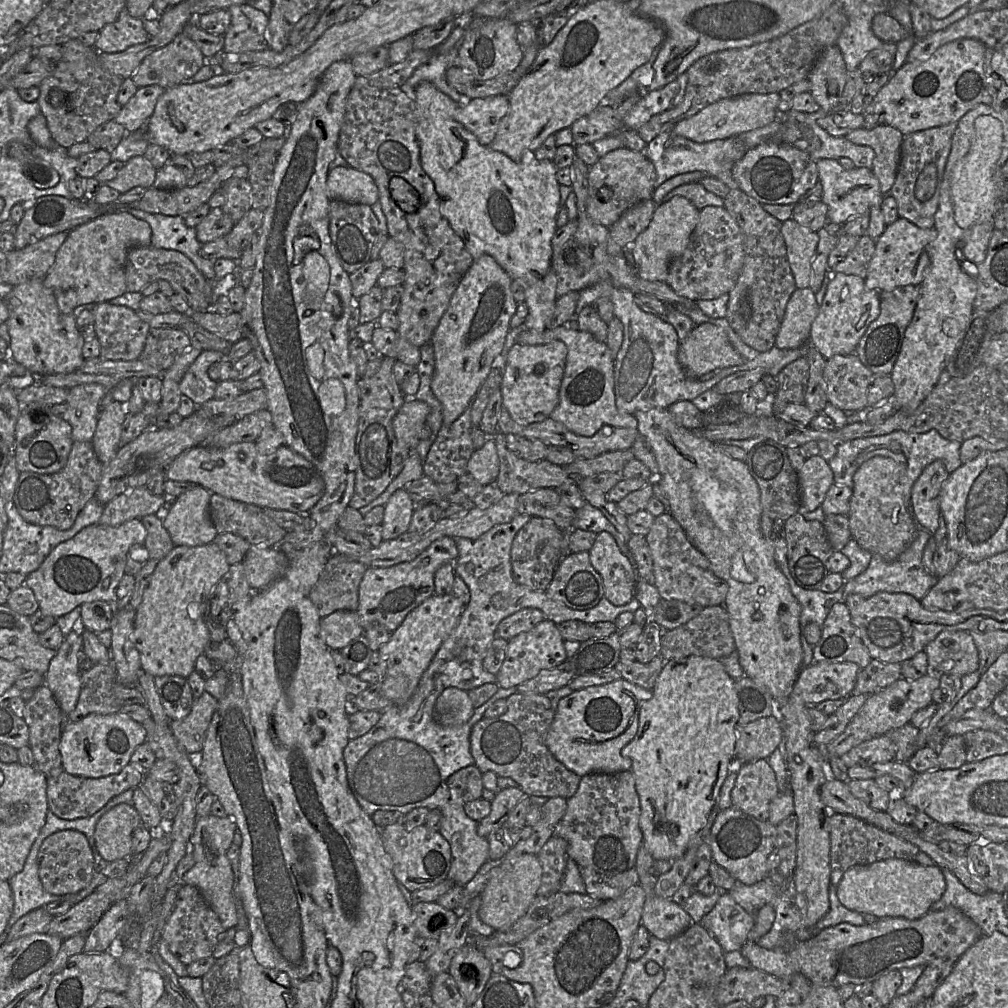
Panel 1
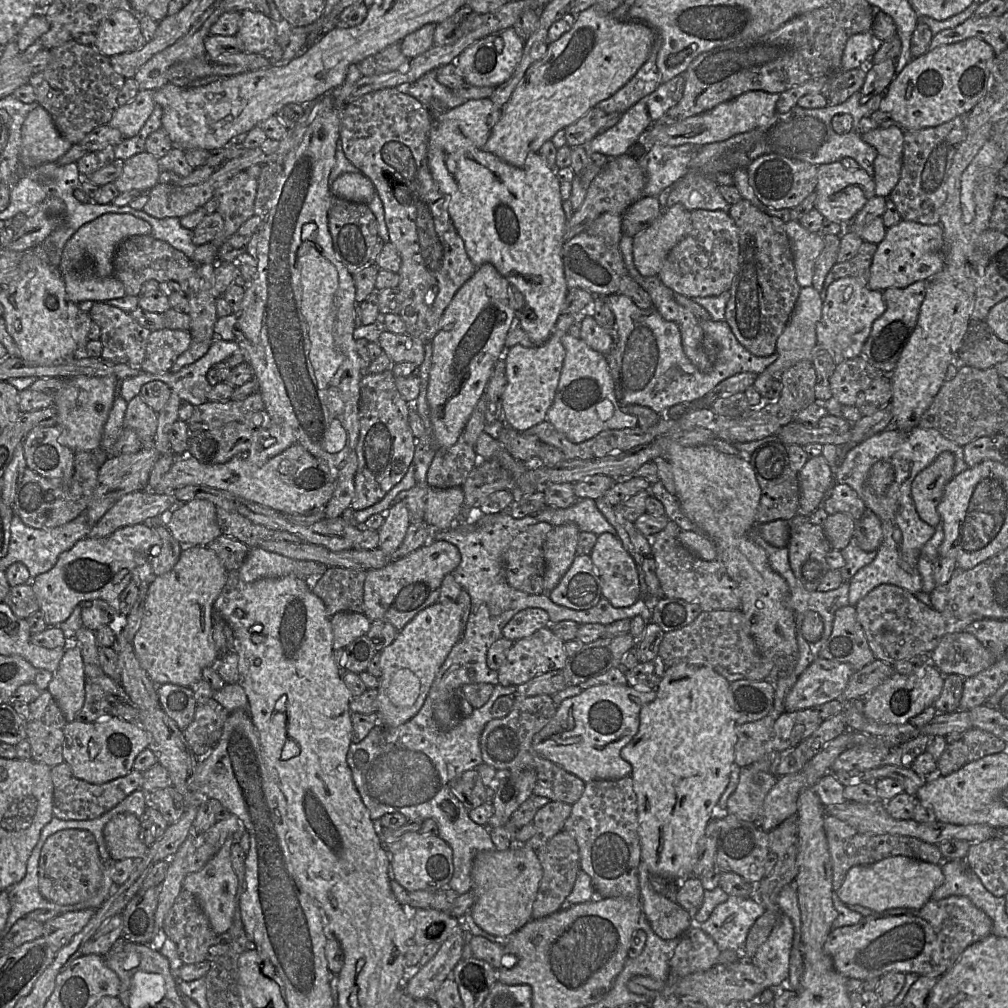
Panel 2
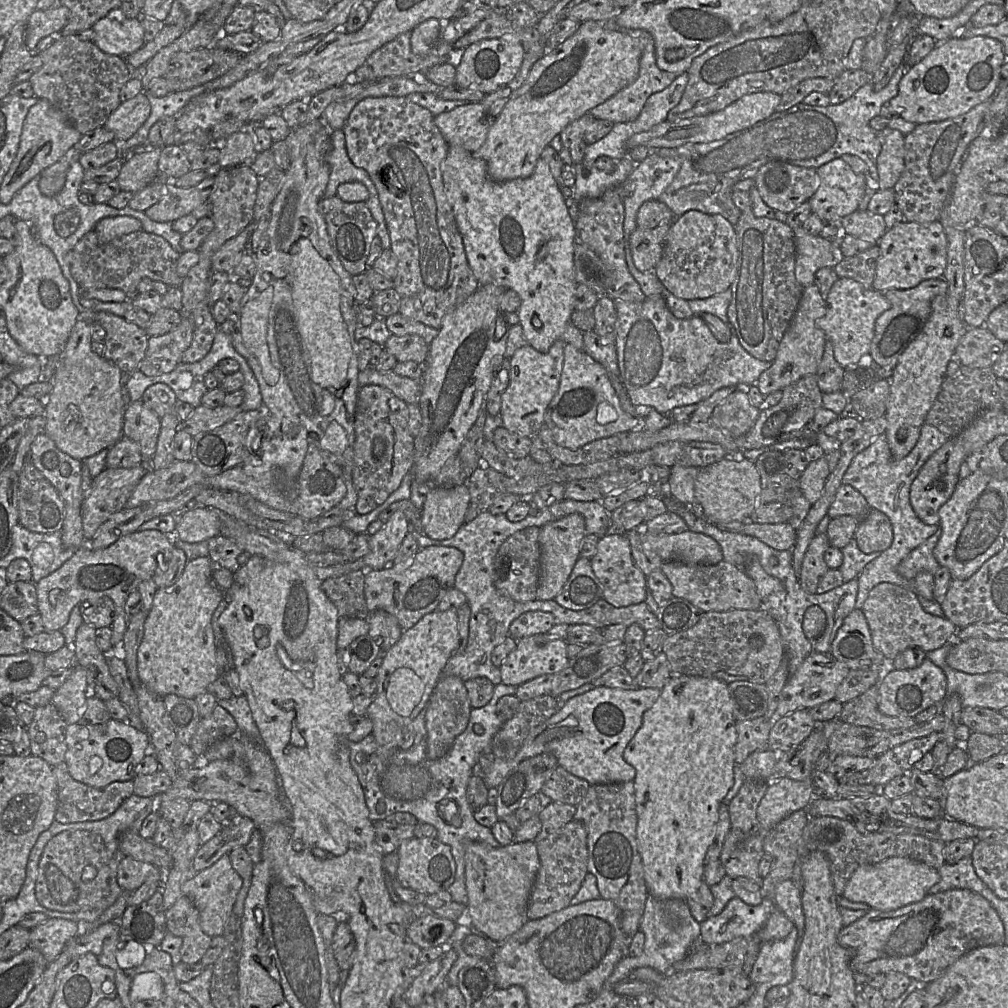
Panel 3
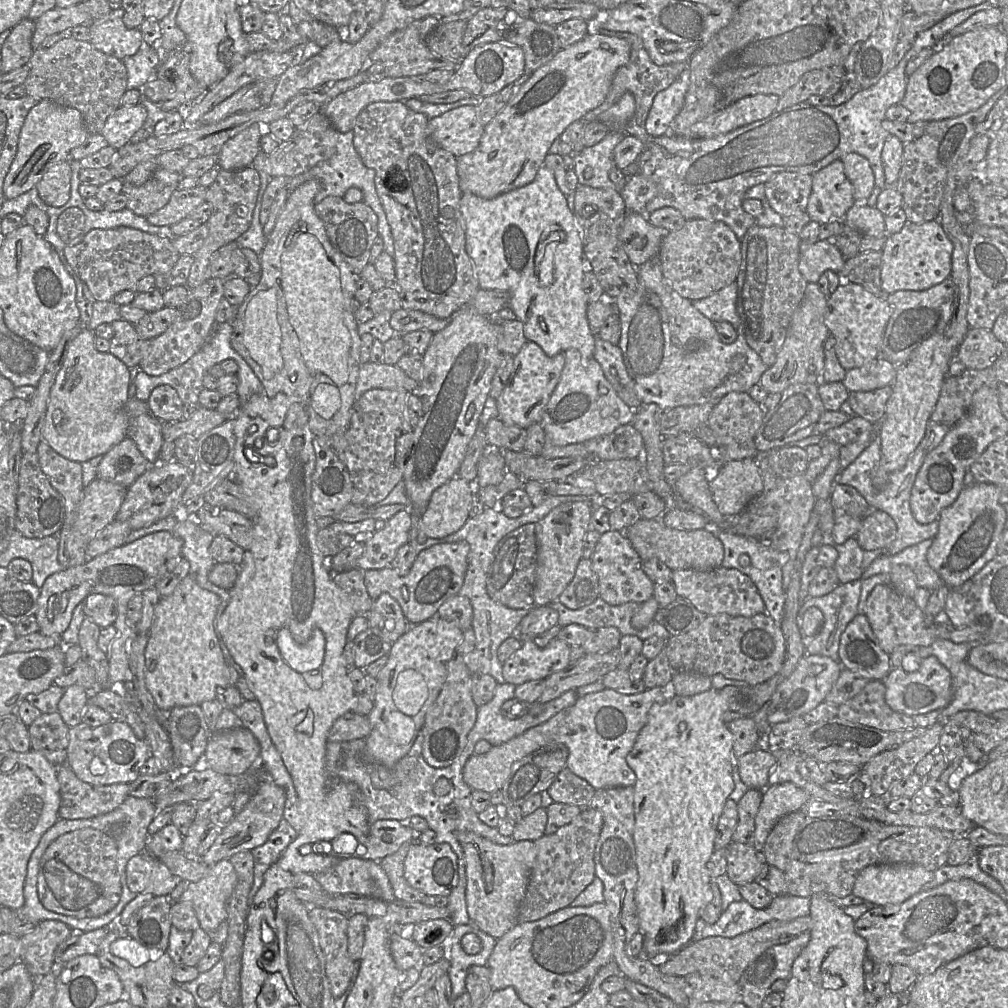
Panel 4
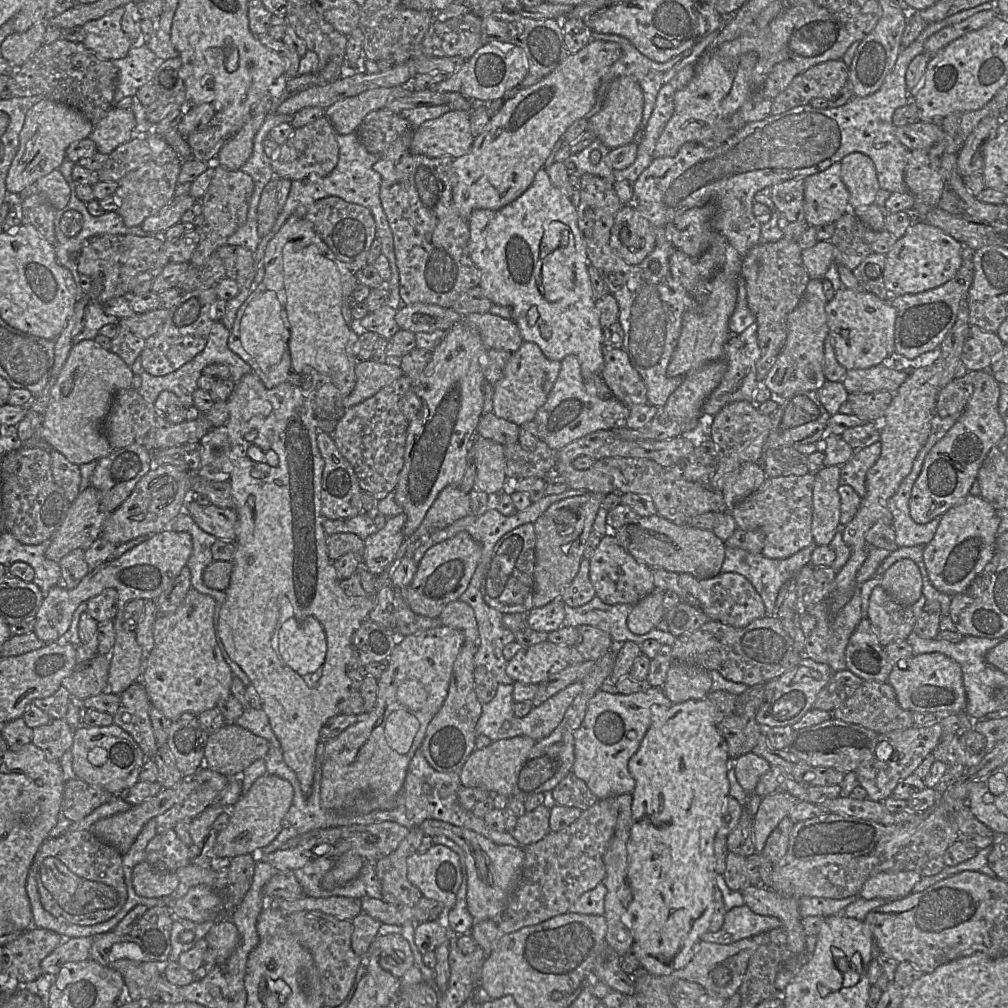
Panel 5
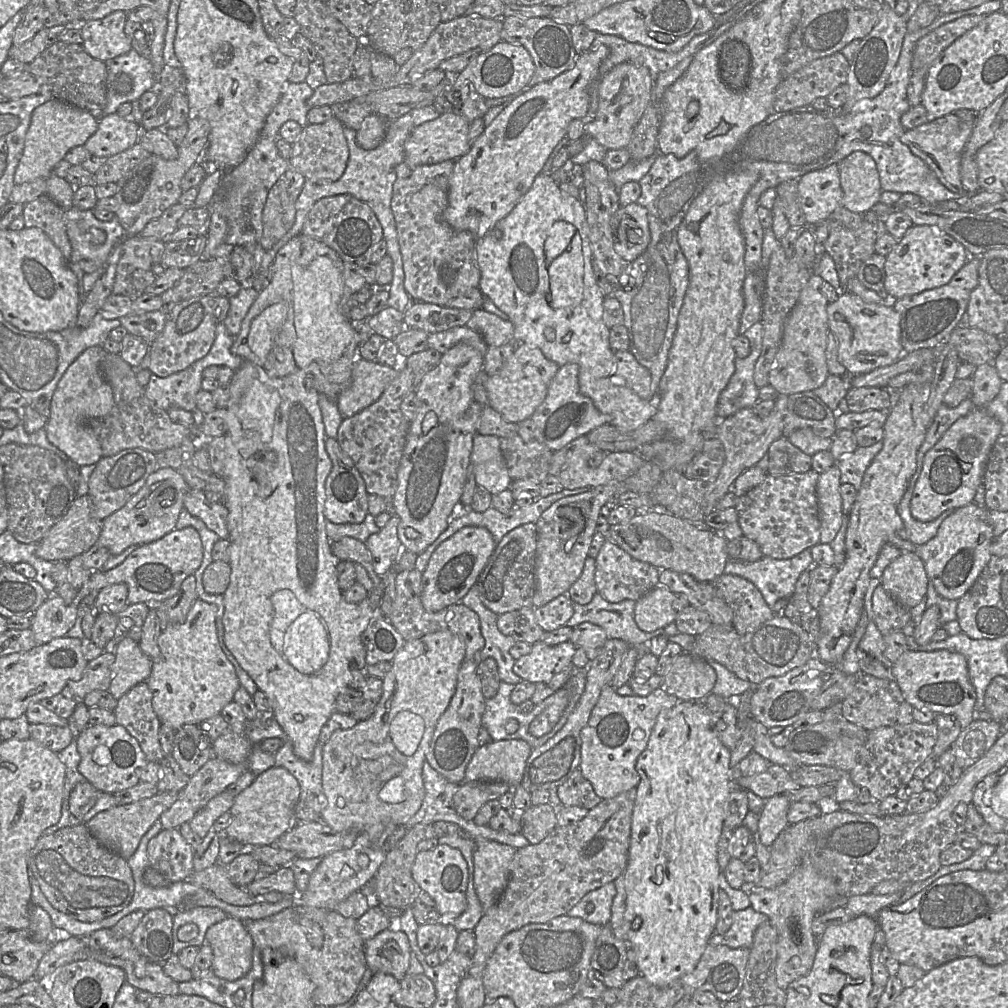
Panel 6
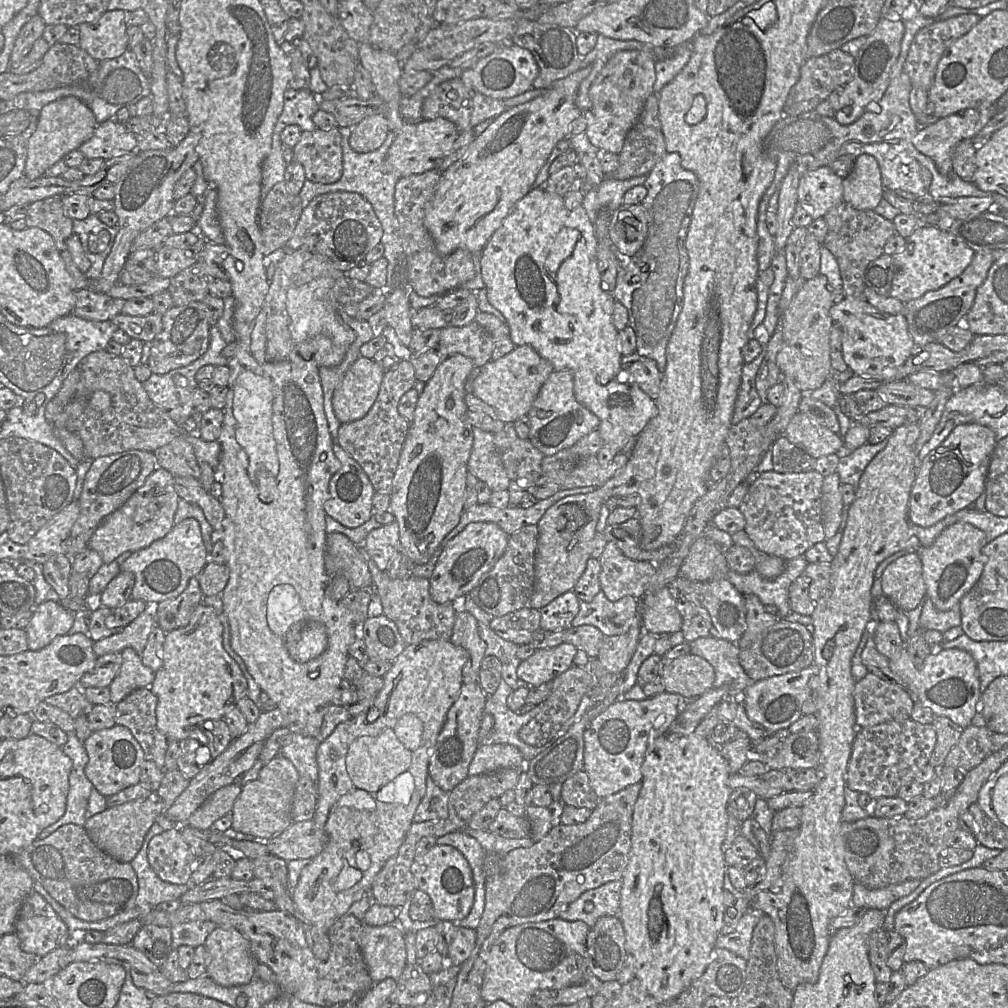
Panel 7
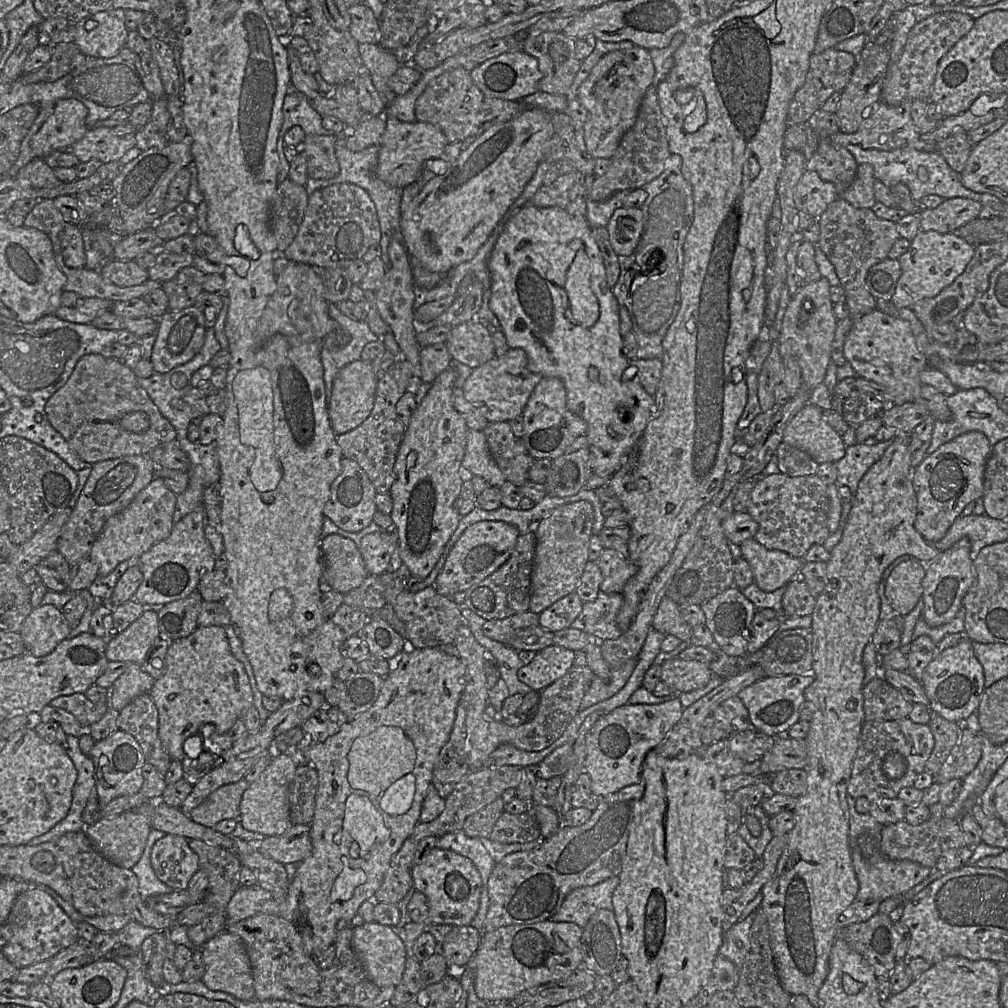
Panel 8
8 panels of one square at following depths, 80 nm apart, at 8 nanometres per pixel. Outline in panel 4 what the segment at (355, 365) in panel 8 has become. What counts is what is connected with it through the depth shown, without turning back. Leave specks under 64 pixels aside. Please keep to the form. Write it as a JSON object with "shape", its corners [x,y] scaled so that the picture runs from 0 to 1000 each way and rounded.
{"shape":[[[365,358],[356,362],[352,398],[368,386],[400,385],[408,390],[414,383],[393,361],[370,360]]]}

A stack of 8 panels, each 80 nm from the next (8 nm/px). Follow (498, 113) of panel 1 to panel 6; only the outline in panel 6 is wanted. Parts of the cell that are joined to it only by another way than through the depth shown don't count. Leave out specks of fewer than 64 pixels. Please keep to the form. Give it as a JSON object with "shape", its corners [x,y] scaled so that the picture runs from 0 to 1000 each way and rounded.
{"shape":[[[440,112],[431,119],[412,126],[401,143],[401,161],[409,167],[443,159],[451,161],[463,153],[467,147],[464,139],[465,123],[459,115]]]}

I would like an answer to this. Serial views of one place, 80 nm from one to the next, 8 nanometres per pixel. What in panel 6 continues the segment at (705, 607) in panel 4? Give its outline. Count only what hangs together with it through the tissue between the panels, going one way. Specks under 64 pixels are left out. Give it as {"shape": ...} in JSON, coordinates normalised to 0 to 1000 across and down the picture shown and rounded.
{"shape":[[[718,568],[705,578],[725,602],[727,623],[732,629],[738,630],[769,611],[755,587],[743,575]]]}

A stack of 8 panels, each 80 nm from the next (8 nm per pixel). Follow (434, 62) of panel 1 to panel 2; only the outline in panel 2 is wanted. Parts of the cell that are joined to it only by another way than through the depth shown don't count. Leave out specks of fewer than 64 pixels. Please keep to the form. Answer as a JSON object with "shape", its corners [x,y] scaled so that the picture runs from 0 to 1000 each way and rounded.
{"shape":[[[433,69],[422,72],[412,81],[394,87],[417,100],[427,111],[433,103],[438,103],[441,108],[449,108],[462,100],[434,80]]]}

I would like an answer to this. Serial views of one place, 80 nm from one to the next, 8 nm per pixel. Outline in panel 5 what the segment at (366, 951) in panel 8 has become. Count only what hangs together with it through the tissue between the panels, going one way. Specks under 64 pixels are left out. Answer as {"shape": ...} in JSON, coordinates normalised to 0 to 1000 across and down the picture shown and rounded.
{"shape":[[[394,926],[375,928],[361,949],[373,950],[379,961],[395,971],[411,957],[406,935]]]}

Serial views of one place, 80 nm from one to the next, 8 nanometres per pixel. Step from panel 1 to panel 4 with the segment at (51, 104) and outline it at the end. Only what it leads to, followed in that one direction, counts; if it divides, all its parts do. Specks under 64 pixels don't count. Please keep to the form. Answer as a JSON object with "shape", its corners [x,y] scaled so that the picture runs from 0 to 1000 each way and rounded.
{"shape":[[[67,33],[51,47],[35,49],[28,64],[30,71],[23,83],[26,93],[76,108],[88,133],[100,131],[126,89],[126,69],[121,60],[97,51],[89,41],[74,40]]]}

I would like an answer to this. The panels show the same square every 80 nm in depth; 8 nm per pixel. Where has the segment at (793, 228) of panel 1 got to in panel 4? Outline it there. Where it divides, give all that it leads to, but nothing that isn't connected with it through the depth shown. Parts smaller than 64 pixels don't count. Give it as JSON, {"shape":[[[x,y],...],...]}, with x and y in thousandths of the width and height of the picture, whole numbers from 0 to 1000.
{"shape":[[[812,238],[809,241],[794,241],[792,267],[801,281],[811,281],[821,268],[833,272],[838,259],[826,238]]]}

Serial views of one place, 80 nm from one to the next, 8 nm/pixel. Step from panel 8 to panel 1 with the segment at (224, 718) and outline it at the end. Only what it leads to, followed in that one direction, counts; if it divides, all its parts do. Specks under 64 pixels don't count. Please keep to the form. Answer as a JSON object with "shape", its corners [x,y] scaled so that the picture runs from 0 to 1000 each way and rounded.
{"shape":[[[212,539],[193,543],[174,542],[159,556],[143,587],[140,599],[134,605],[131,637],[139,652],[140,662],[152,672],[180,671],[184,674],[193,665],[194,654],[202,648],[208,636],[203,618],[204,598],[216,576],[225,568],[228,561],[222,548]]]}

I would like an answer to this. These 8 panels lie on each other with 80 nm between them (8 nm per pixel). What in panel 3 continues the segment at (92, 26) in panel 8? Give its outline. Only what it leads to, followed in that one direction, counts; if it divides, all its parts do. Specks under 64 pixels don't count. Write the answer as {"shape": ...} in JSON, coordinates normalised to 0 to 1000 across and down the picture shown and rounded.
{"shape":[[[120,8],[110,10],[91,29],[91,42],[108,55],[124,58],[145,43],[139,18],[127,18]]]}

